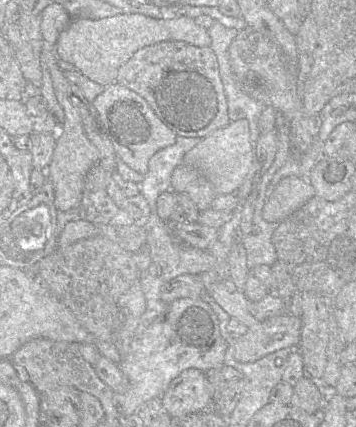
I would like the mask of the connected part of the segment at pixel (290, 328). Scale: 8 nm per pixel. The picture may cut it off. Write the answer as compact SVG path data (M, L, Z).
M288 313L259 321L234 340L234 358L242 363L251 363L283 348L297 348L301 328L301 317Z

